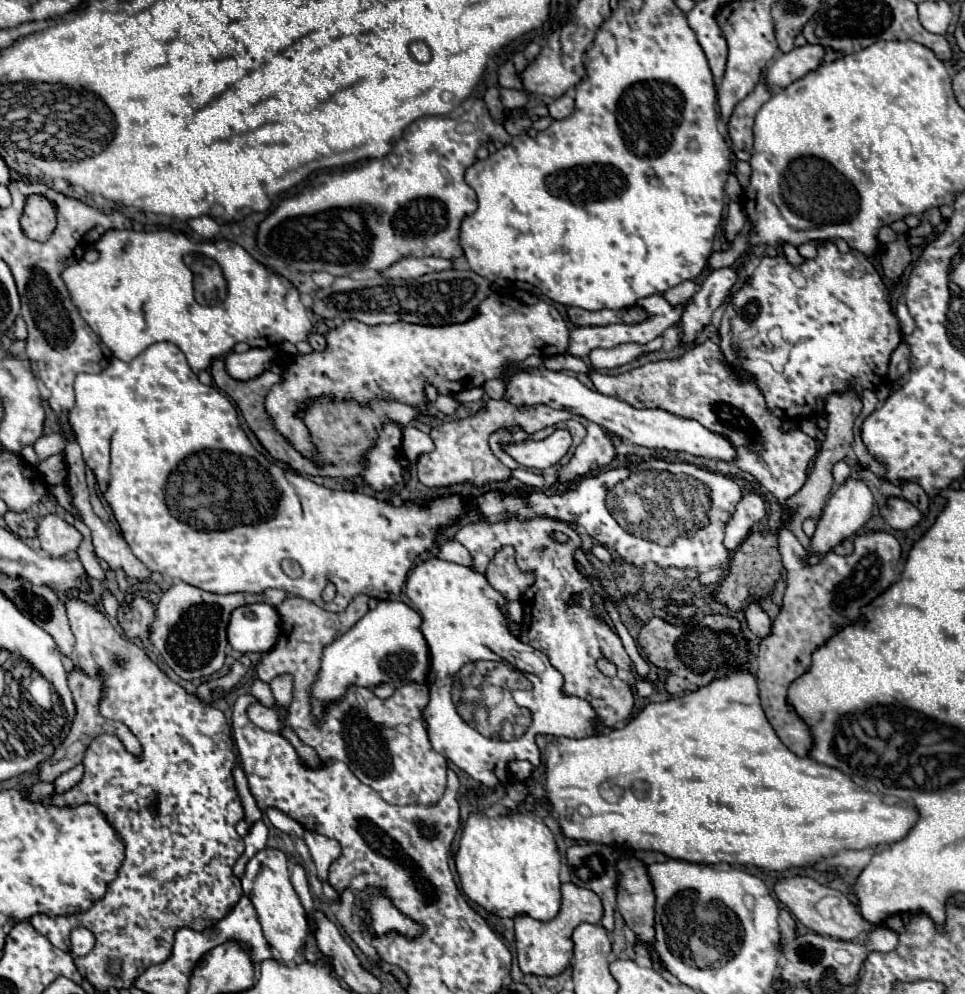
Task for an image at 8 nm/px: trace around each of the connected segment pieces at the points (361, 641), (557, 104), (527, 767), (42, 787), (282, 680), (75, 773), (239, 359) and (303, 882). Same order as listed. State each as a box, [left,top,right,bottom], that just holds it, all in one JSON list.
[[317,601,431,693],[549,95,575,119],[509,759,533,781],[29,781,53,801],[271,673,293,709],[55,763,83,793],[225,347,275,381],[291,863,313,913]]

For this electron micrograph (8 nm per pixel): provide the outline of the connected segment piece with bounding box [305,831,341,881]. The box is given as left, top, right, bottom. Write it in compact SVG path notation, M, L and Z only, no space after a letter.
M307 831L305 833L305 843L309 847L309 853L313 857L313 863L317 867L317 877L319 881L327 881L329 875L329 865L341 855L341 847L335 839L329 839L325 835Z

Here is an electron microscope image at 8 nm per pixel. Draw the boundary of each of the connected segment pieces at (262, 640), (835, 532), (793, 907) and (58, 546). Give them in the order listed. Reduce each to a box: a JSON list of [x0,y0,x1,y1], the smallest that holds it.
[[227,603,279,653],[807,477,873,565],[775,877,873,941],[37,515,83,557]]

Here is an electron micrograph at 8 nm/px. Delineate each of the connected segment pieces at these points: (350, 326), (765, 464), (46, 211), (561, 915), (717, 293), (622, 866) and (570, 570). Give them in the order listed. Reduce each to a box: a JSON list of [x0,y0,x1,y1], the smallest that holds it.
[[265,293,569,459],[589,341,817,511],[21,195,57,243],[513,883,601,977],[677,267,737,343],[617,859,655,941],[455,517,633,733]]

